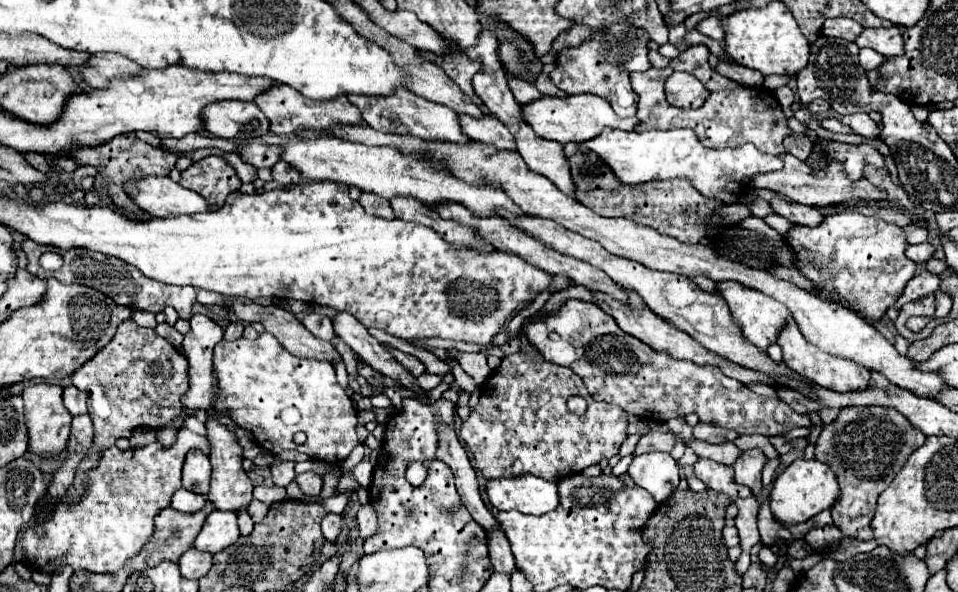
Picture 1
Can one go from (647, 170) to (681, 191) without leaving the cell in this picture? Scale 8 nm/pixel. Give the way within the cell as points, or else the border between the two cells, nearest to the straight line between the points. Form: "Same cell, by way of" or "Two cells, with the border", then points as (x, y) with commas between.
Two cells, with the border (624, 185), (634, 186), (649, 183), (653, 180), (680, 178), (689, 181), (690, 185), (693, 185), (698, 193), (708, 198)

